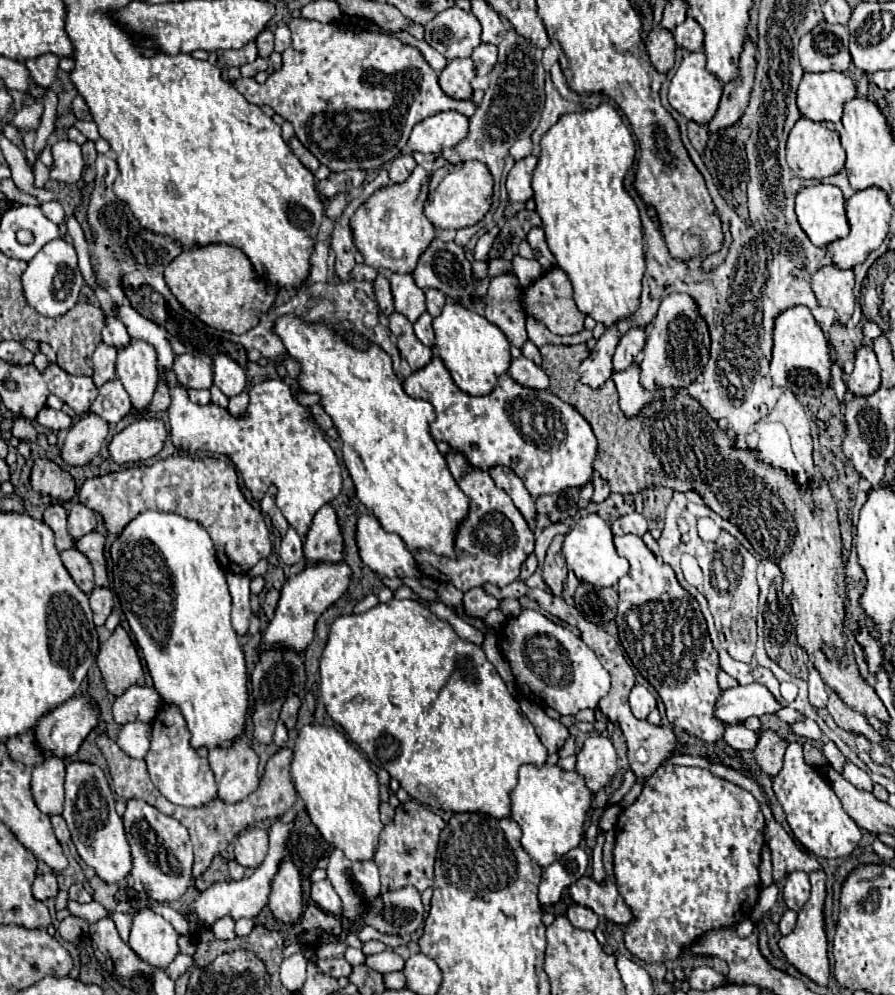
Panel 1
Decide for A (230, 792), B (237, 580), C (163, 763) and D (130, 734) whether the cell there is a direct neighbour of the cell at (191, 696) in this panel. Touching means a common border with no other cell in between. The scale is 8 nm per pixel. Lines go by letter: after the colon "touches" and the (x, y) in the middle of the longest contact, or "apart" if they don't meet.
A: touches (227, 747)
B: touches (230, 606)
C: touches (185, 722)
D: apart

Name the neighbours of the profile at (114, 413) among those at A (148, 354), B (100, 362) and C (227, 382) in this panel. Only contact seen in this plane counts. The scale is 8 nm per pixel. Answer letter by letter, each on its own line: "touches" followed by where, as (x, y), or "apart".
A: touches (125, 391)
B: touches (107, 381)
C: apart

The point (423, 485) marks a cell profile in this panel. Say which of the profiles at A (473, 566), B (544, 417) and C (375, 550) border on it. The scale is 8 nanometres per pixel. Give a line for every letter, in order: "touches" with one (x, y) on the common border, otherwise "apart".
A: touches (456, 531)
B: touches (429, 403)
C: touches (390, 532)

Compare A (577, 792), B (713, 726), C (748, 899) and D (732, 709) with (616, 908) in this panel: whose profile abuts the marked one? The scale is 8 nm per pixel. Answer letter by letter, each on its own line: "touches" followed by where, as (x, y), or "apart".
A: apart
B: apart
C: touches (615, 882)
D: apart

